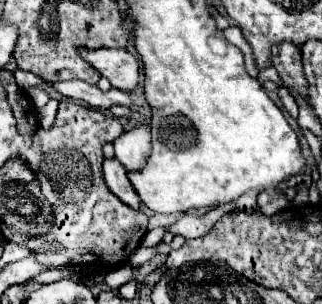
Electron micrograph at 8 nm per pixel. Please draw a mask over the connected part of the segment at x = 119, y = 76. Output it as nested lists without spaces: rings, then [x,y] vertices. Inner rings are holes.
[[[98,48],[80,52],[110,84],[118,90],[132,92],[138,86],[138,60],[126,48]]]

